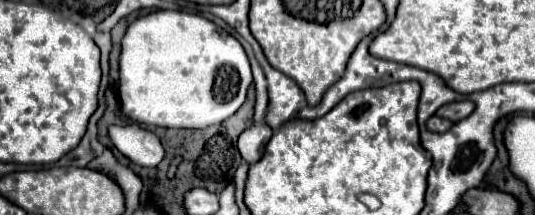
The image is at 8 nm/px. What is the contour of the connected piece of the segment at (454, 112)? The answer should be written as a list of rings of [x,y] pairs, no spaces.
[[[462,100],[462,102],[450,102],[450,104],[442,106],[442,108],[438,108],[438,110],[436,110],[436,116],[448,118],[448,120],[452,120],[452,122],[460,122],[460,120],[466,118],[472,110],[474,110],[474,102]]]

